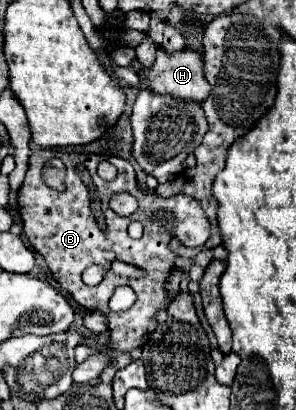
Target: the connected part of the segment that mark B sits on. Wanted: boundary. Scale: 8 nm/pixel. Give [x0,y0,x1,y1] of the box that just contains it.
[19,150,209,354]

